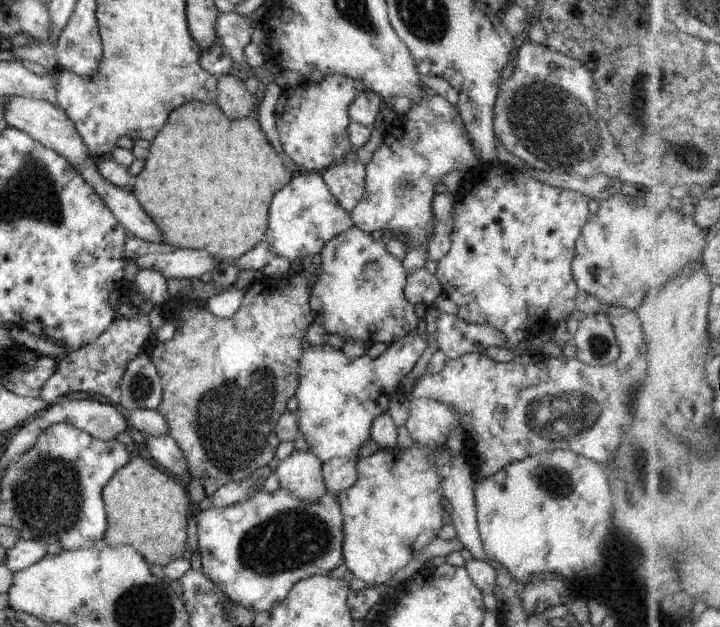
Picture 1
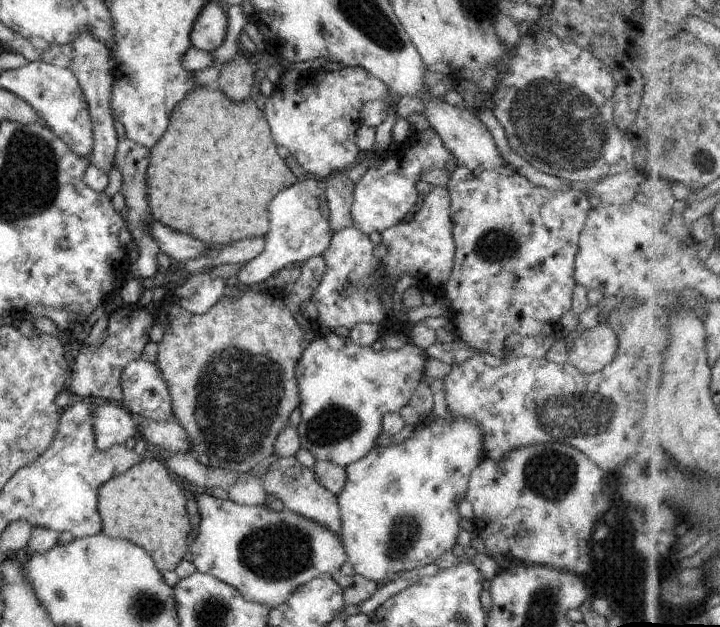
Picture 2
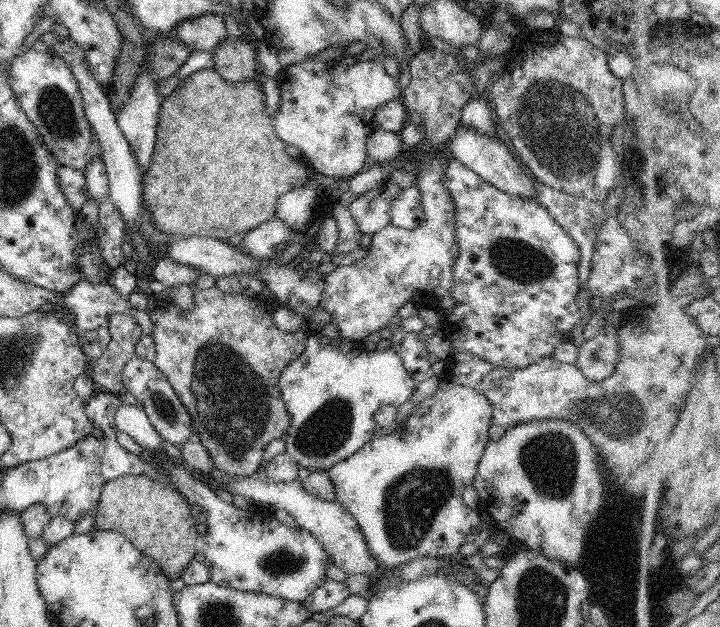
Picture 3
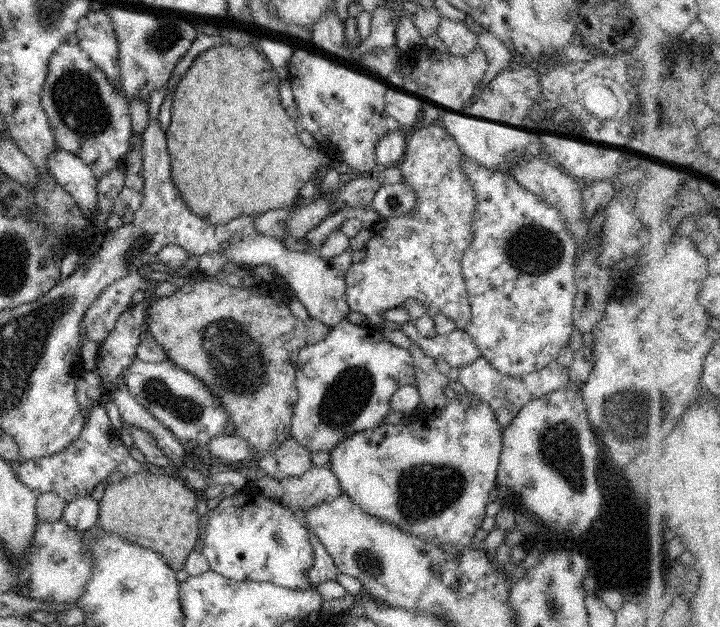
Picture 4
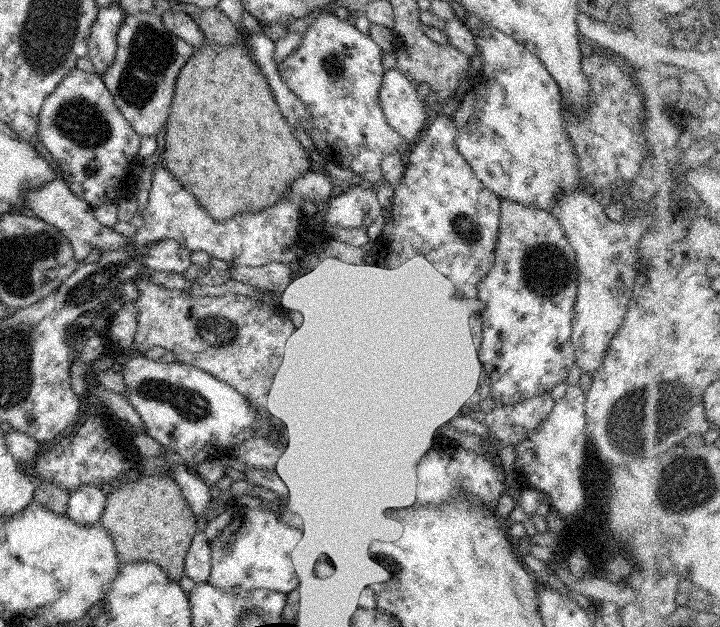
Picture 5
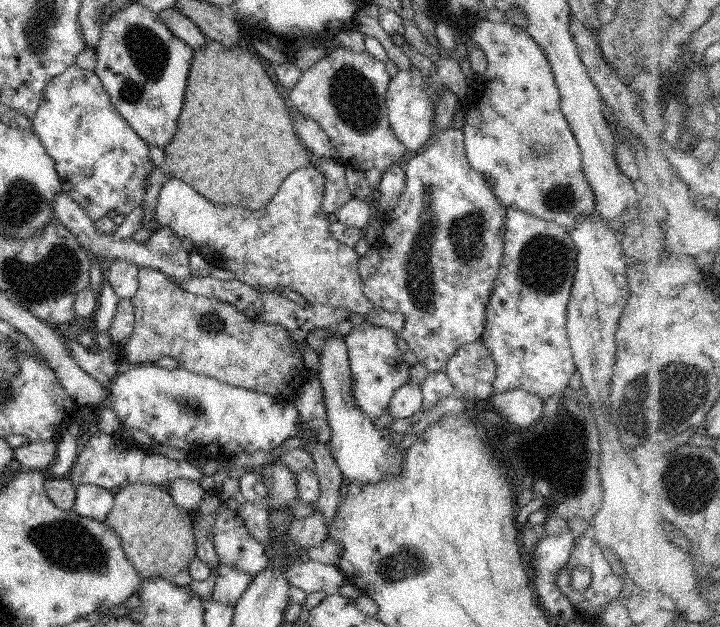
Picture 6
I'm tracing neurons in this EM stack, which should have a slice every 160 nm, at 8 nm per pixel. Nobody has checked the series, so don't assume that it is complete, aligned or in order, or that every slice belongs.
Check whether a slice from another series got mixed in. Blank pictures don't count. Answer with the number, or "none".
none

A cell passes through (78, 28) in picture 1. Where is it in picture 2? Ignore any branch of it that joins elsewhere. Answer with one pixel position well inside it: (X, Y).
(92, 65)

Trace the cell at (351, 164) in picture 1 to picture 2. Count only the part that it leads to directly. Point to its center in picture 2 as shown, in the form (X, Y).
(339, 191)

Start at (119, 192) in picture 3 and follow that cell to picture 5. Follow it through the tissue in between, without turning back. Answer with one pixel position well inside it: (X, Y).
(102, 38)

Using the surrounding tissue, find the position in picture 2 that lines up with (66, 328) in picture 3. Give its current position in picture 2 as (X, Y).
(63, 333)

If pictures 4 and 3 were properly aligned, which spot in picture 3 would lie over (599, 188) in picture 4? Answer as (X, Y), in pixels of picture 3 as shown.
(598, 218)

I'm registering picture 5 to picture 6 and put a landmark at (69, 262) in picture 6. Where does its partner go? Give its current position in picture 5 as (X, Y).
(70, 261)

